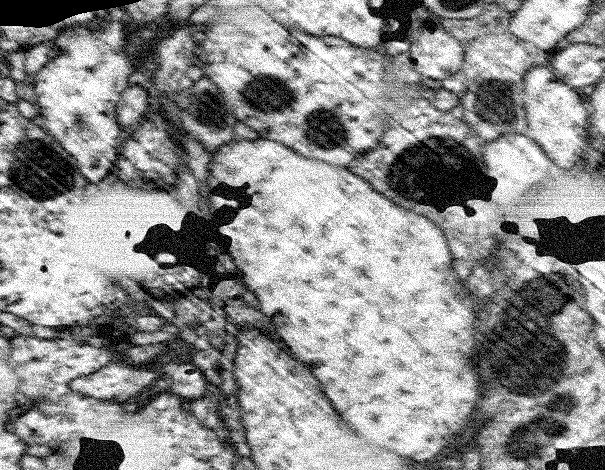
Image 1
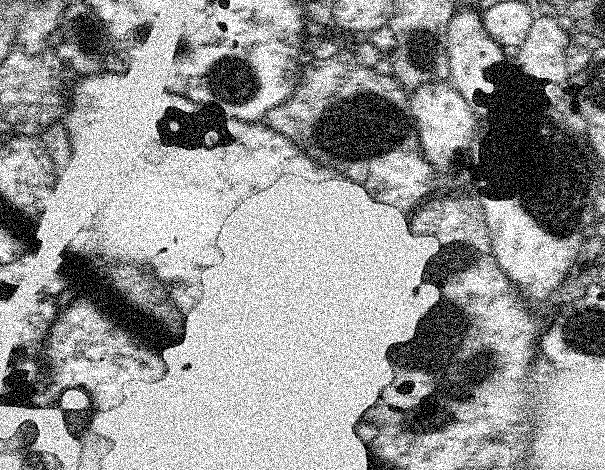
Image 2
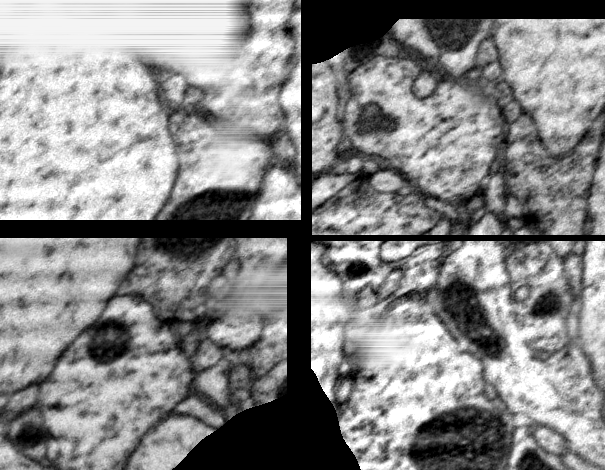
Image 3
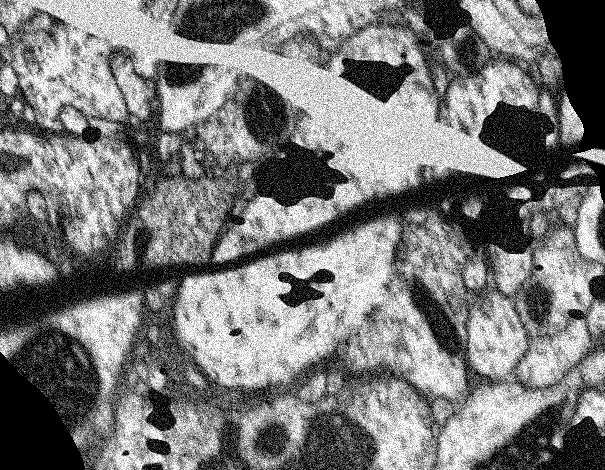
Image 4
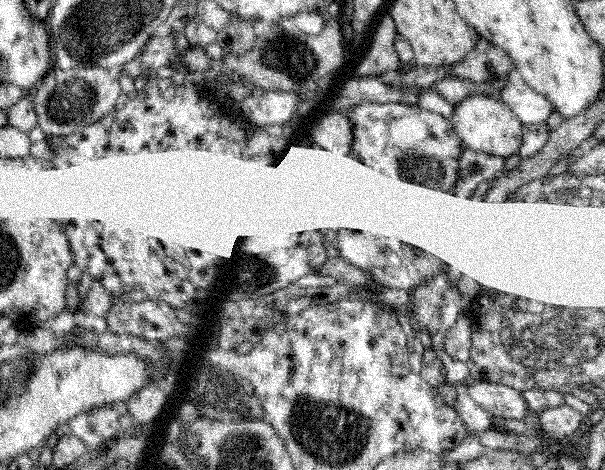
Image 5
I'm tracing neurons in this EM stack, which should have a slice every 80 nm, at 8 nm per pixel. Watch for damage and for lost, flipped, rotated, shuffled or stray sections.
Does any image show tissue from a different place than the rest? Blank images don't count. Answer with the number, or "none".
5

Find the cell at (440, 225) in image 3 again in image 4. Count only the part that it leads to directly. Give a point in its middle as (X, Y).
(140, 94)

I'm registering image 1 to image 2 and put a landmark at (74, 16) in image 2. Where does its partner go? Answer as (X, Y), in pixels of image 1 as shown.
(199, 83)

